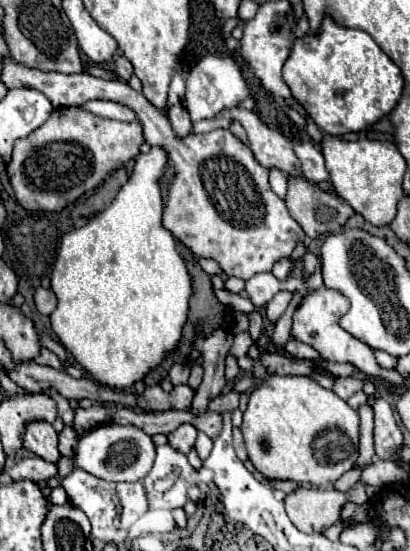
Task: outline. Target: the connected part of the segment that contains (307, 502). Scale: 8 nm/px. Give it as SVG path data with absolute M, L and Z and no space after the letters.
M357 482L347 492L299 486L295 492L285 496L285 510L297 530L313 534L333 526L341 518L341 508L347 502L359 506L369 502L363 482Z

